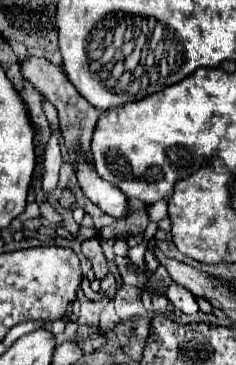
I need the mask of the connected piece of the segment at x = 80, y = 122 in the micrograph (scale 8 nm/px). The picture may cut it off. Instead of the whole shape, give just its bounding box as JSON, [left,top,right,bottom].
[20,54,100,172]

